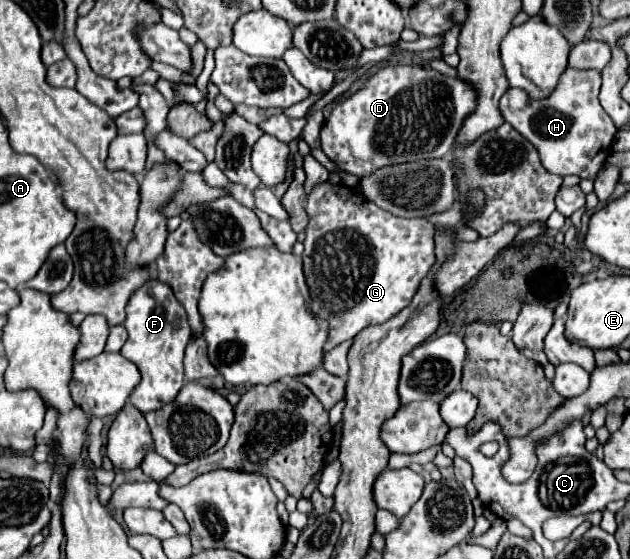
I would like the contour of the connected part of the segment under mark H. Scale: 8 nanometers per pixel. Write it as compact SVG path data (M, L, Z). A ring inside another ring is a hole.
M567 69L561 75L561 81L557 83L557 89L545 97L545 101L529 101L529 95L523 93L523 89L509 89L501 101L499 101L499 111L501 117L513 125L531 145L537 147L537 153L541 157L541 165L549 173L555 175L577 175L581 179L597 179L599 169L605 165L605 159L609 155L611 143L613 143L613 121L605 113L605 109L599 103L599 87L601 87L601 73L599 71L577 71L577 69Z

